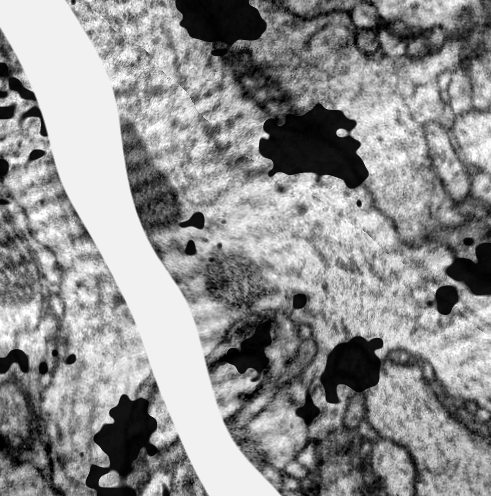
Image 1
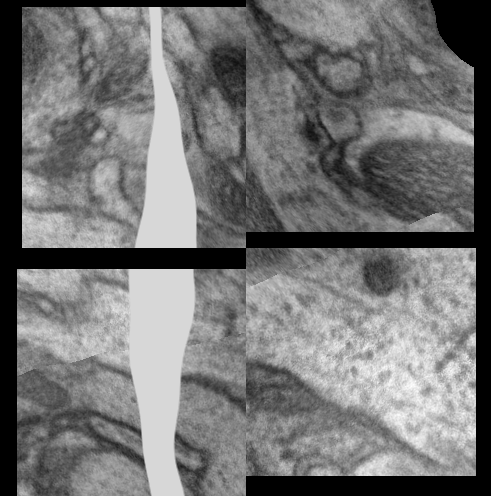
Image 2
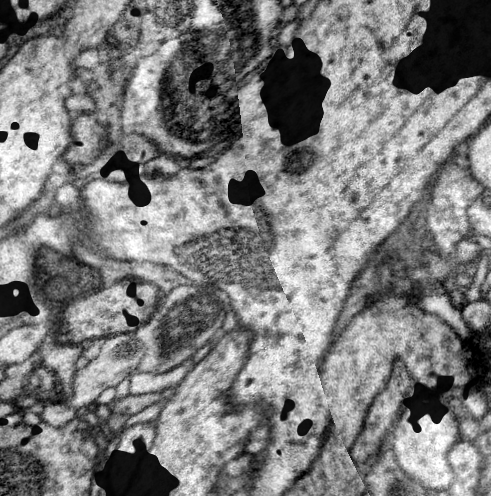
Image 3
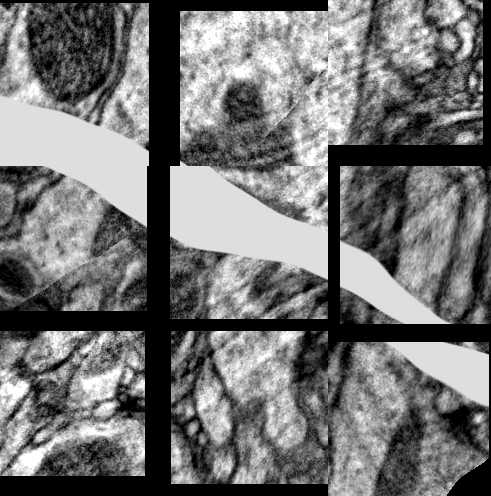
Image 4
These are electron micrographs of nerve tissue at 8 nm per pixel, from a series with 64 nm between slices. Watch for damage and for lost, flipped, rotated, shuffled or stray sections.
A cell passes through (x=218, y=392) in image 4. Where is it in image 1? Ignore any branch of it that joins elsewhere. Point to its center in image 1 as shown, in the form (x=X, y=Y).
(x=394, y=470)

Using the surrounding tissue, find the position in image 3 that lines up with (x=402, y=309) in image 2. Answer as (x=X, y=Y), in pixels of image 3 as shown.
(x=339, y=135)

